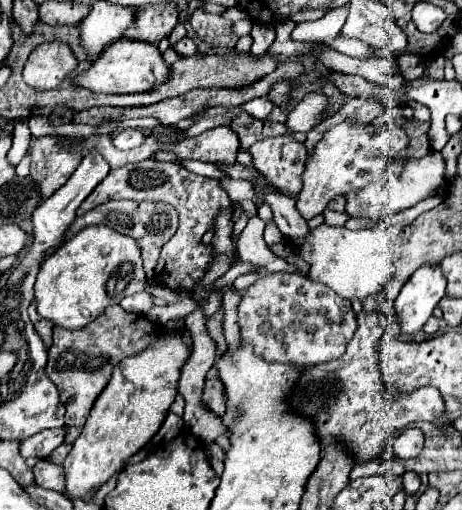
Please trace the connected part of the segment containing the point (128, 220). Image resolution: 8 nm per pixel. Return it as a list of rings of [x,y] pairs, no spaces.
[[[111,200],[107,204],[101,204],[93,210],[89,210],[87,214],[79,216],[75,220],[75,224],[69,228],[67,232],[67,238],[71,238],[75,232],[79,232],[81,228],[87,228],[87,226],[93,226],[93,224],[107,224],[123,234],[129,234],[137,240],[137,244],[141,246],[143,250],[143,264],[145,264],[145,274],[147,278],[153,276],[153,270],[155,270],[155,264],[159,260],[159,252],[163,248],[163,244],[175,234],[177,230],[177,210],[171,206],[171,204],[165,204],[165,202],[135,202],[135,200]]]

